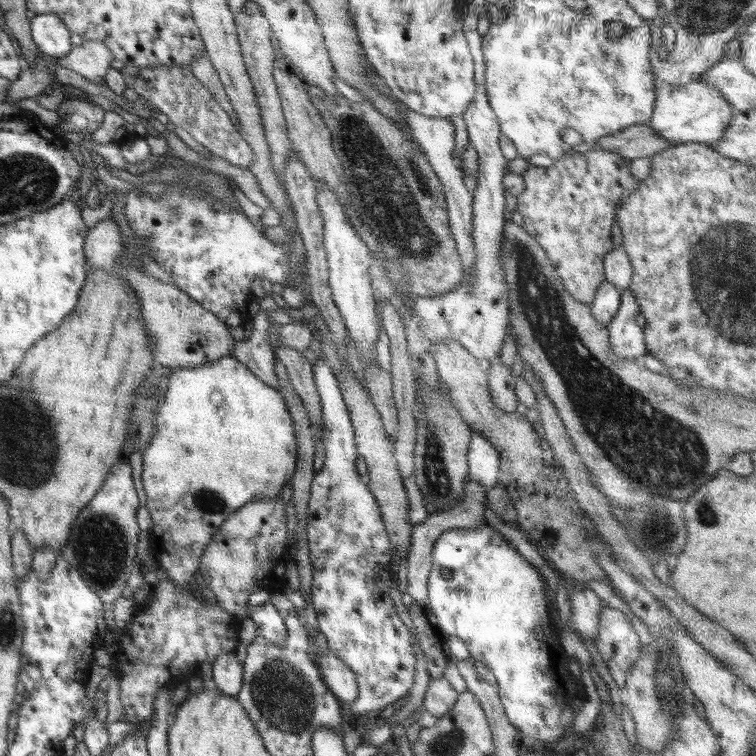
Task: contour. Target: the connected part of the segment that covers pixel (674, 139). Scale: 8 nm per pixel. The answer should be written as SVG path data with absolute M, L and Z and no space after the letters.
M655 77L653 80L656 100L654 110L648 125L670 143L706 143L718 142L724 138L724 130L732 122L735 115L732 105L726 102L722 91L702 83L702 81L689 82L688 84L674 87L664 80Z

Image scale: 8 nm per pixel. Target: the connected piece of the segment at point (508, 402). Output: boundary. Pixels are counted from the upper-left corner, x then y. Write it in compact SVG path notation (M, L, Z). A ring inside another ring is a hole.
M498 358L491 361L485 368L492 403L506 413L516 411L519 401L514 388L519 377L514 375L512 367L504 365Z

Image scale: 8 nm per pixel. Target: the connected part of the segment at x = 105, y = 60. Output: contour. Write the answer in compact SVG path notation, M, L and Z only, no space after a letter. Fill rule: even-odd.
M86 40L67 56L58 58L57 63L60 68L74 70L90 82L103 83L113 59L110 48L102 40Z

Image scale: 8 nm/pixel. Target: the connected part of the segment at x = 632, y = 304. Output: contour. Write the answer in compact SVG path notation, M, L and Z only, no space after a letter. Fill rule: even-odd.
M629 288L621 294L621 305L614 320L608 324L610 350L622 360L639 359L647 354L643 329L636 324L640 306Z

